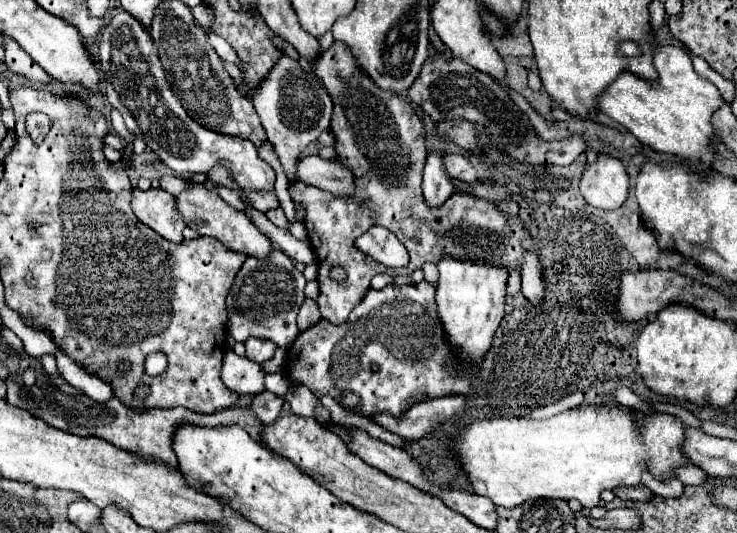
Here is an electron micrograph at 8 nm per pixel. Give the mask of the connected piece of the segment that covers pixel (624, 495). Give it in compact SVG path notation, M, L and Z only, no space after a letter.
M620 486L620 488L614 488L612 492L622 500L634 500L634 502L646 502L646 500L654 498L654 492L648 490L646 486L644 488L624 488L624 486Z

